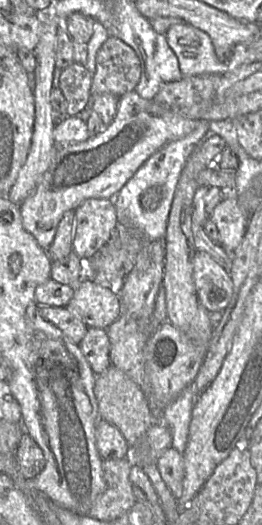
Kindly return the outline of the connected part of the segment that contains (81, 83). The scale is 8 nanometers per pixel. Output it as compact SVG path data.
M75 61L62 71L59 87L67 101L68 116L76 116L89 103L92 77L85 65Z

